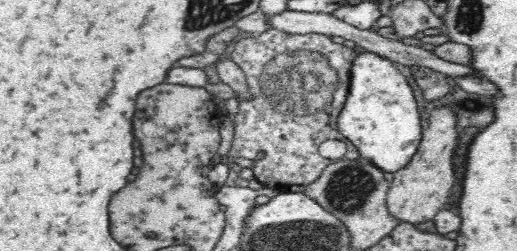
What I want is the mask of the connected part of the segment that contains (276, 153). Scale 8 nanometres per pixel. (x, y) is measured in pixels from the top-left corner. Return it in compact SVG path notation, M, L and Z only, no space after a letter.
M269 29L259 36L254 35L253 38L243 38L242 40L237 40L233 52L231 53L231 59L241 70L245 73L245 78L247 79L247 85L251 89L251 95L253 98L249 100L239 100L239 112L236 114L234 119L234 139L232 141L232 146L228 152L228 156L237 158L247 158L249 162L253 162L251 166L254 174L254 178L257 179L270 193L276 193L280 191L291 191L293 189L301 189L304 186L313 184L323 172L323 169L332 162L332 160L324 158L319 153L319 144L329 140L329 138L335 138L335 140L341 140L345 142L347 151L345 157L355 160L360 157L357 147L347 138L345 135L339 132L337 128L337 120L341 109L344 107L346 96L349 90L349 77L350 77L350 66L352 60L359 54L359 49L349 48L343 44L335 44L329 36L324 34L291 34L286 33L277 29Z

